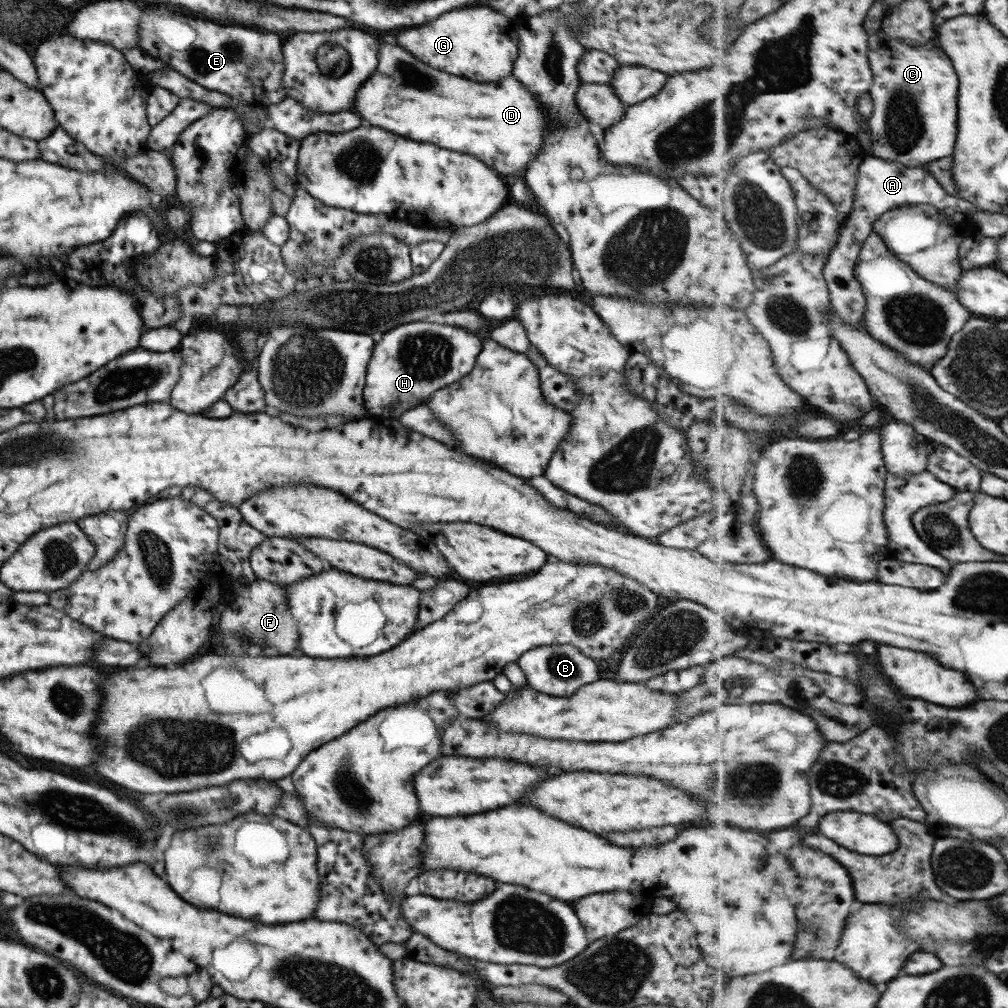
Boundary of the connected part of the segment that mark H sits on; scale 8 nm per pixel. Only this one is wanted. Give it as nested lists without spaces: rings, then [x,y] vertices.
[[[411,322],[385,332],[373,350],[366,367],[362,390],[366,412],[383,418],[397,419],[398,415],[423,404],[432,392],[463,378],[475,365],[481,351],[479,334],[469,334],[463,328],[434,322]]]

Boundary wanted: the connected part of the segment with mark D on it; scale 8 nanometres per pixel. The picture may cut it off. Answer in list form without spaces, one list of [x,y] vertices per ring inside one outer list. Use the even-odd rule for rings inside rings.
[[[383,44],[383,54],[379,54],[379,62],[374,70],[375,72],[371,72],[371,76],[359,86],[355,94],[355,102],[351,108],[353,113],[367,120],[371,126],[389,130],[409,140],[469,153],[483,161],[487,168],[491,168],[499,176],[525,168],[540,149],[545,132],[550,129],[542,104],[511,74],[502,78],[501,82],[477,84],[462,76],[453,76],[438,68],[429,68],[428,64],[417,60],[399,46],[389,44]]]

